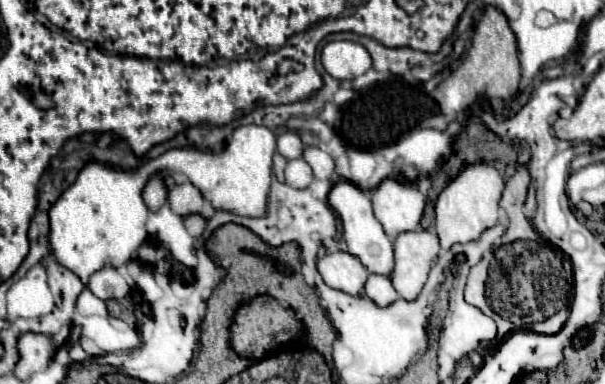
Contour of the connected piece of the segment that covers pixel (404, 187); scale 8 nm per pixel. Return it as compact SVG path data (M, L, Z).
M385 179L379 183L379 187L371 189L371 201L375 217L389 237L397 237L401 231L419 227L425 195L415 183Z

